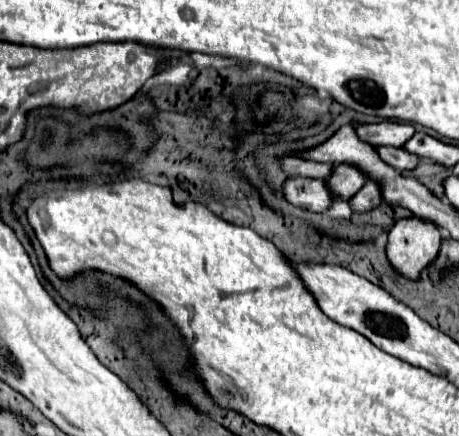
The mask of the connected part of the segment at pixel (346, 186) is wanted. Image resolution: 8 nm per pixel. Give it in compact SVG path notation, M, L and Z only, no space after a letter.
M337 164L333 168L333 176L329 176L325 184L329 184L329 188L333 188L333 192L341 196L341 200L349 200L365 182L367 176L361 168L353 164Z

